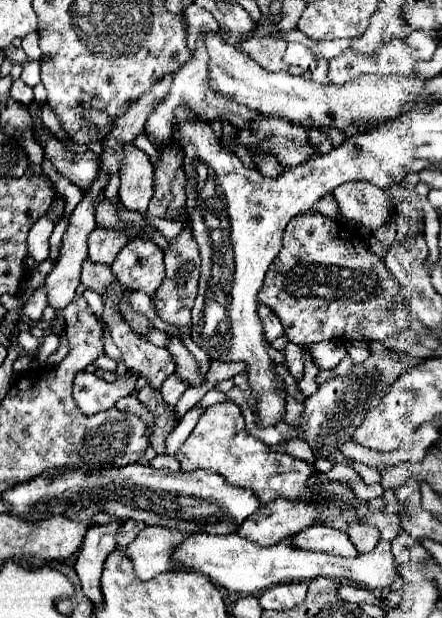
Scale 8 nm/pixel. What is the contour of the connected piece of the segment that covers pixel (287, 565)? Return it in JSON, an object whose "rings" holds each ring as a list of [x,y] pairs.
{"rings":[[[200,533],[180,543],[180,547],[176,549],[176,555],[184,567],[206,575],[214,585],[220,585],[228,591],[238,591],[244,595],[254,595],[278,583],[312,581],[316,577],[328,577],[328,579],[348,581],[348,583],[352,581],[352,585],[356,587],[382,591],[394,583],[396,569],[398,569],[390,553],[390,541],[382,541],[382,539],[370,553],[358,553],[354,559],[346,559],[334,553],[298,549],[284,541],[270,547],[262,547],[260,543],[244,539],[238,533],[230,533],[230,535]]]}

